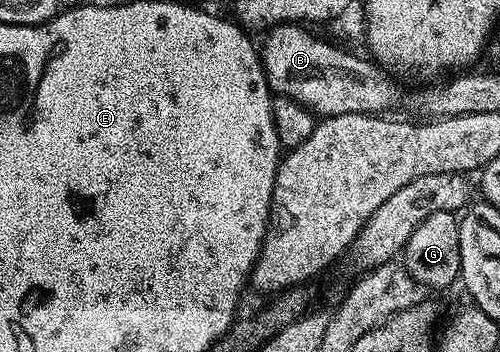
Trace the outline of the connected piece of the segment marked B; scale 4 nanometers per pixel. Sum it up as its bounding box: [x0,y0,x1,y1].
[261,24,403,118]

